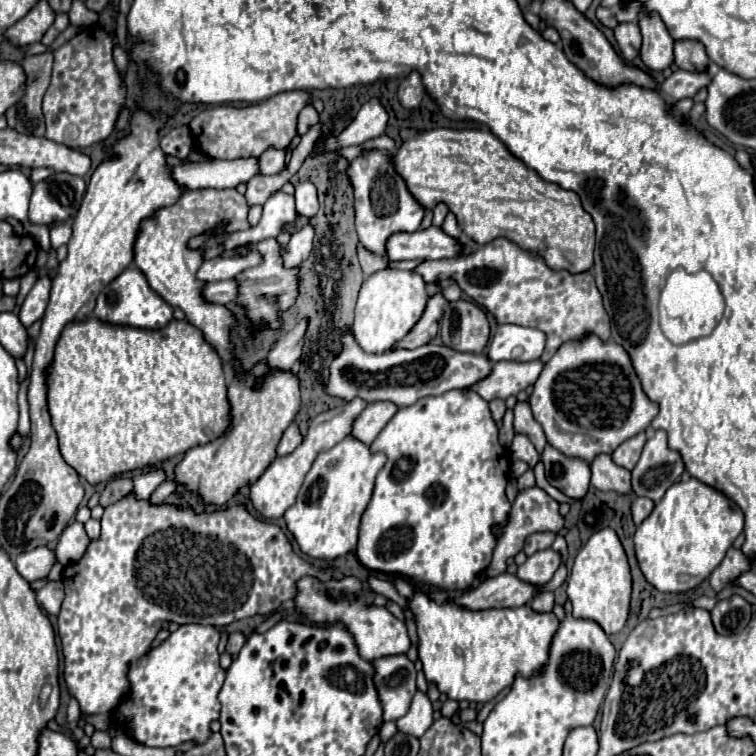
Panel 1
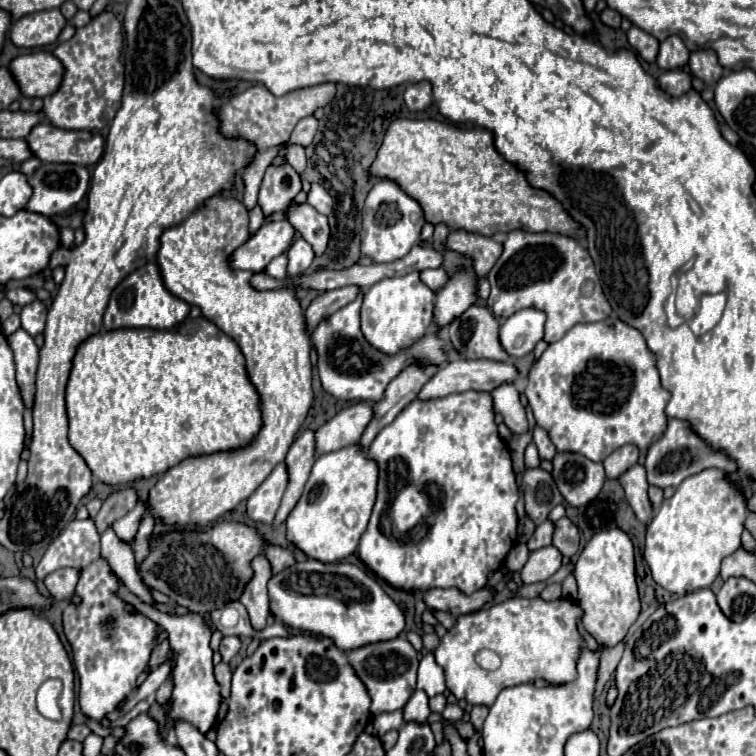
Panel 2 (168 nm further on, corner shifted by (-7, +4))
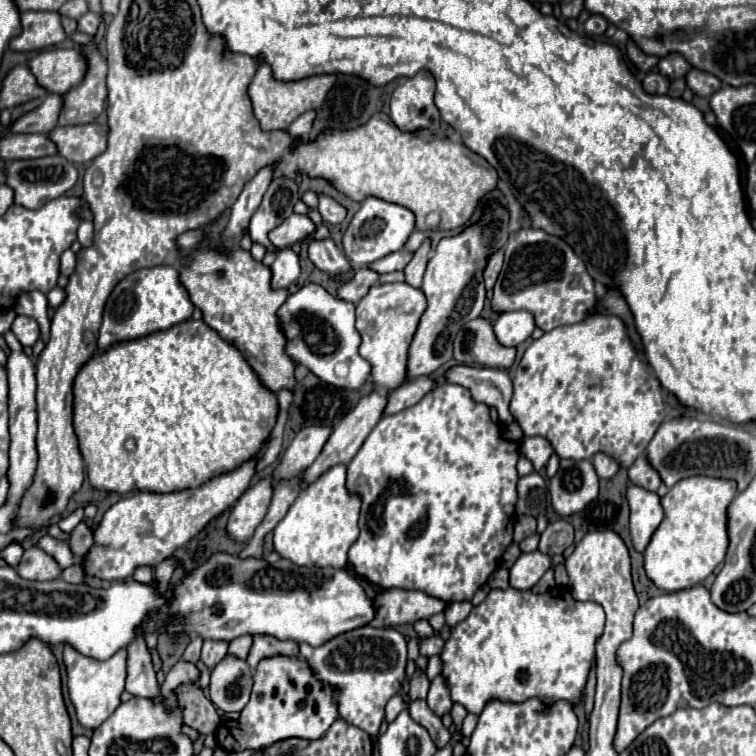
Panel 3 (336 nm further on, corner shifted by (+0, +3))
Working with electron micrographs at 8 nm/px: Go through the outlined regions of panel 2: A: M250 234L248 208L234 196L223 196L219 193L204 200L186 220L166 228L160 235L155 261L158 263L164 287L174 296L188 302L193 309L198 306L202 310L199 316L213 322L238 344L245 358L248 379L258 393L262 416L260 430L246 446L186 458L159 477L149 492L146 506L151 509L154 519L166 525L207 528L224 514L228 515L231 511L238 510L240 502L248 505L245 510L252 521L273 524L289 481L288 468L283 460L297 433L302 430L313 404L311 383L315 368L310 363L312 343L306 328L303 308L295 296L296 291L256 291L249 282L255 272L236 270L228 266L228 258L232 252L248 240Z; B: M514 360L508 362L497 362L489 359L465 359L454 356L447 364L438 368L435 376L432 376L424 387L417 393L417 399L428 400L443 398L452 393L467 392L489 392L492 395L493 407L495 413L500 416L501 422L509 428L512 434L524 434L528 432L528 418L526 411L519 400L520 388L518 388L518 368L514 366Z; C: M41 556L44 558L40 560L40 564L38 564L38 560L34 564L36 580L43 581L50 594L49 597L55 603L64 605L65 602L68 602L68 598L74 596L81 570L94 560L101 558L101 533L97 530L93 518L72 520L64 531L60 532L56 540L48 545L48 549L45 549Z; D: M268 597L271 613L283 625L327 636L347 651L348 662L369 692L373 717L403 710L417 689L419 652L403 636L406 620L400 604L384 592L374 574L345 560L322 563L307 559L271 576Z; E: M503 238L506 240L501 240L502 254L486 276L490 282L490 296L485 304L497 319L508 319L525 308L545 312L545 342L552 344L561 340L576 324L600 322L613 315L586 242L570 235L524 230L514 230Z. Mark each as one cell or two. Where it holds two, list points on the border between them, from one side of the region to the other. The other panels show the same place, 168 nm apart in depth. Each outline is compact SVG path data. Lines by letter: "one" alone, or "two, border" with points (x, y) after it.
A: two, border (282, 463), (278, 463), (271, 470), (251, 492), (245, 503)
B: two, border (516, 384), (502, 383), (491, 393)
C: two, border (80, 571), (73, 567), (60, 567), (42, 580)
D: two, border (402, 635), (400, 634), (386, 641), (368, 643), (347, 651)
E: one

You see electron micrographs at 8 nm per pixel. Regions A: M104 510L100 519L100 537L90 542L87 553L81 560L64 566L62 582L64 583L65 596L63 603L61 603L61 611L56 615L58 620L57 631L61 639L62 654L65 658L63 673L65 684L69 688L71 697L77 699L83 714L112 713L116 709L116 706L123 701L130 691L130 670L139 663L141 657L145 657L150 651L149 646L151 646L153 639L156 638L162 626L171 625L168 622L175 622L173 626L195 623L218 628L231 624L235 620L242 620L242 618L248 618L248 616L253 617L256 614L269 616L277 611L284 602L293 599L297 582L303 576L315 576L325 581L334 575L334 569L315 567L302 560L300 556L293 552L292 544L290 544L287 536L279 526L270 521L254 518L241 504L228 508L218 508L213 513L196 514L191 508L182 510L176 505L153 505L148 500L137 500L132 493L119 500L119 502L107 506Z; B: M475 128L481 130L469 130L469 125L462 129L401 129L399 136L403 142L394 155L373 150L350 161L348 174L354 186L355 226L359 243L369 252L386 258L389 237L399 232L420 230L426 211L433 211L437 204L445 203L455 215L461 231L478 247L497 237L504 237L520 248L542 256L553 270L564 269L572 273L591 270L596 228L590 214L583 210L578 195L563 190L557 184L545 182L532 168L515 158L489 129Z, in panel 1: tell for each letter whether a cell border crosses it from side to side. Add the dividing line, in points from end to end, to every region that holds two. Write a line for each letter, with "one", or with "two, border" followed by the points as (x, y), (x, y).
A: one
B: two, border (391, 156), (390, 163), (396, 173), (402, 179), (411, 195), (426, 210)

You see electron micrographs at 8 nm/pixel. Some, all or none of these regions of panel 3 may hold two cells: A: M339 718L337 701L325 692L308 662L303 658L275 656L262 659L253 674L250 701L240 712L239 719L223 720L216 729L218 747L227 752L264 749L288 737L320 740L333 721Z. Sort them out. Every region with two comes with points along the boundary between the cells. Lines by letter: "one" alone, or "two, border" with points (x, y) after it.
A: one

